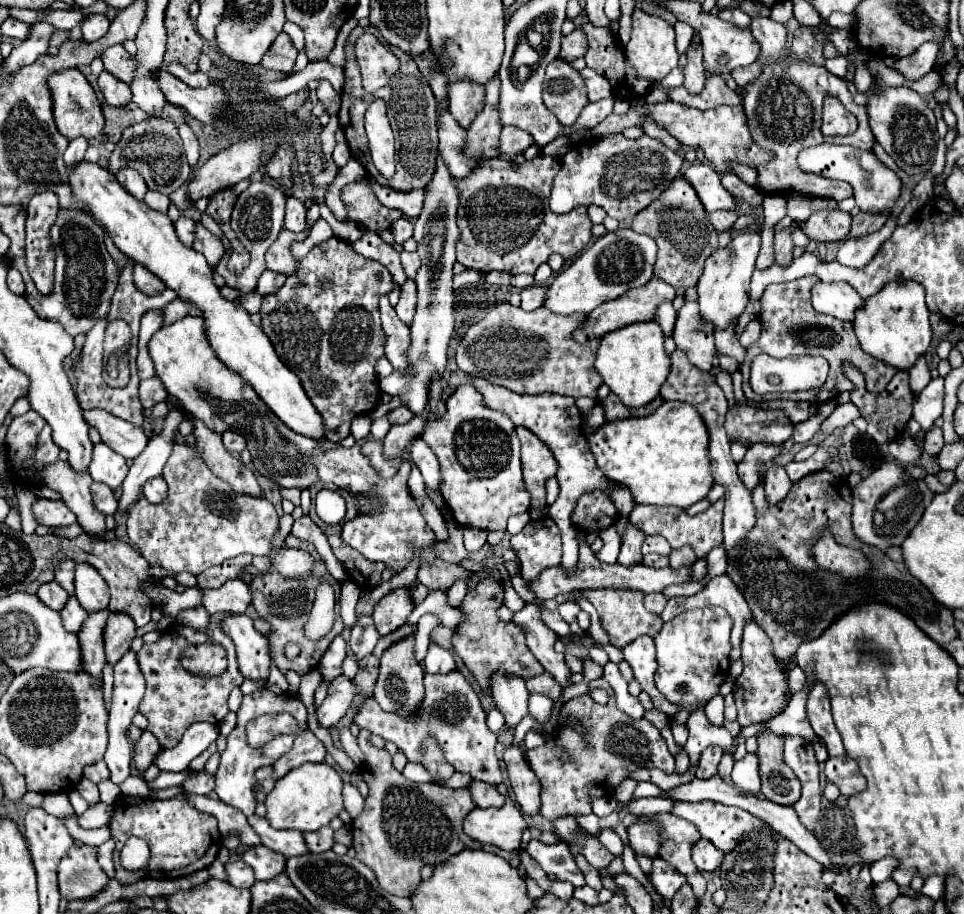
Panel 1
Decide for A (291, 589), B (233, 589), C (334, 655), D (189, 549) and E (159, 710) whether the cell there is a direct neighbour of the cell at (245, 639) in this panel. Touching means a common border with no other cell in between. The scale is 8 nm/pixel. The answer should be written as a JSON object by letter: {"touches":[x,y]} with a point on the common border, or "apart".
{"A":{"touches":[269,646]},"B":{"touches":[232,611]},"C":"apart","D":"apart","E":{"touches":[231,644]}}

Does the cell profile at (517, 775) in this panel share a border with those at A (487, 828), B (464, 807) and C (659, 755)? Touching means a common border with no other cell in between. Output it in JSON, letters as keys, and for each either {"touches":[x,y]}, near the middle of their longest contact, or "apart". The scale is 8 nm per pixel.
{"A":{"touches":[519,809]},"B":"apart","C":{"touches":[540,785]}}

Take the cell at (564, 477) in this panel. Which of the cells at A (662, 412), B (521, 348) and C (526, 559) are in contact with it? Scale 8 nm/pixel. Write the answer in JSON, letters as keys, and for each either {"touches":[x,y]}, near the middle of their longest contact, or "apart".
{"A":{"touches":[604,473]},"B":{"touches":[520,393]},"C":{"touches":[560,535]}}

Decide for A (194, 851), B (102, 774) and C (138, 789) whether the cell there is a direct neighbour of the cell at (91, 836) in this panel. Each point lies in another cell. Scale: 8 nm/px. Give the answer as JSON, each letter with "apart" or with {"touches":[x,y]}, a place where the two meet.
{"A":{"touches":[110,831]},"B":"apart","C":"apart"}

